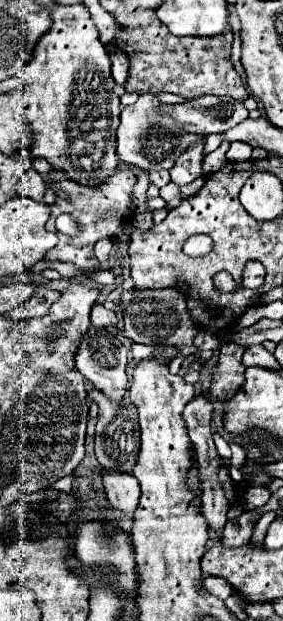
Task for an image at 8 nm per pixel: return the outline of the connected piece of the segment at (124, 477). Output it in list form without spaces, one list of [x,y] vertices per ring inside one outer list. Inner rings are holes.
[[[118,470],[102,472],[102,476],[104,476],[104,486],[106,486],[106,496],[110,506],[126,516],[132,516],[140,500],[138,480],[132,474],[124,474]]]

